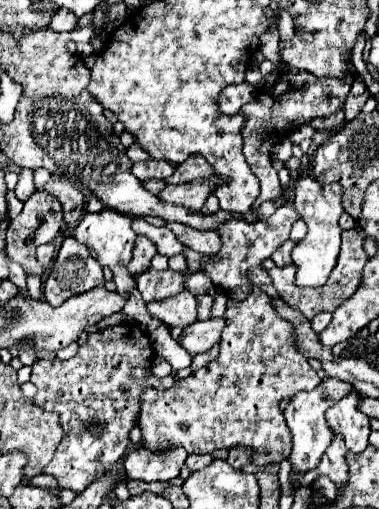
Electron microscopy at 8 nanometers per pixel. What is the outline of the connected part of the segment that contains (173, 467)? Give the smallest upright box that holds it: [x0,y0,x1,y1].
[124,448,188,482]

